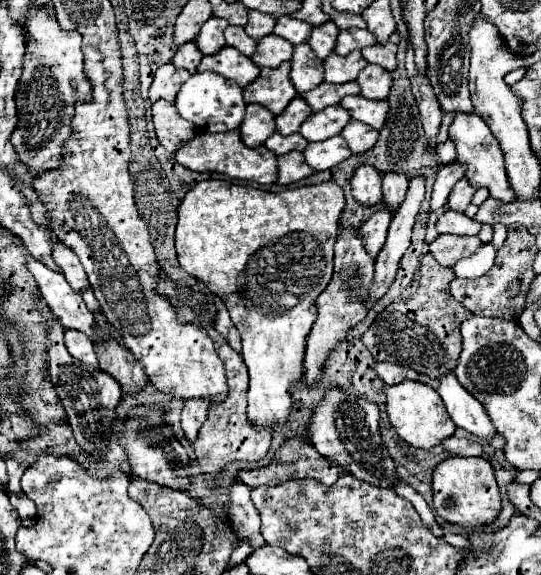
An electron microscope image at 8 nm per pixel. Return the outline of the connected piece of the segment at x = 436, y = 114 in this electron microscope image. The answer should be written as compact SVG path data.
M407 43L407 57L405 57L405 65L407 65L407 75L411 81L411 91L415 95L419 113L421 113L421 123L423 123L423 131L427 133L427 143L431 143L431 149L435 151L437 145L437 133L441 127L441 107L437 103L437 97L429 85L429 79L425 73L419 73L415 63L413 63L413 45Z

